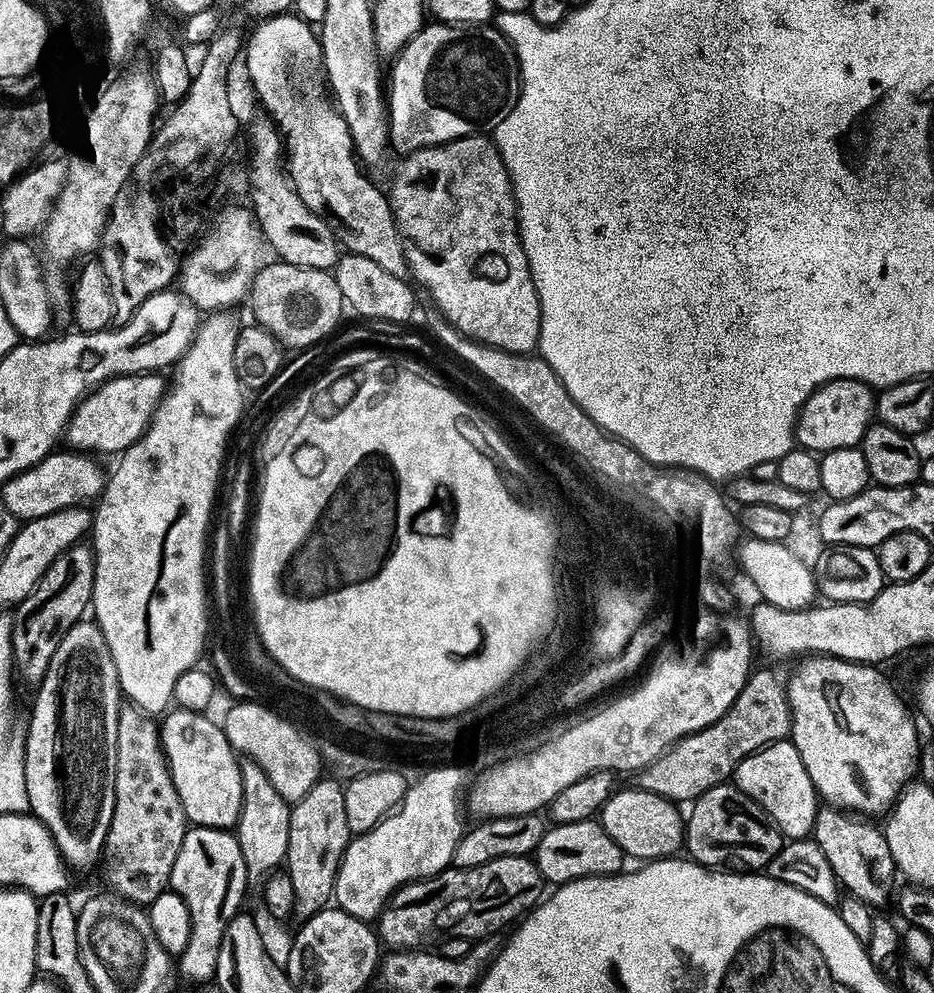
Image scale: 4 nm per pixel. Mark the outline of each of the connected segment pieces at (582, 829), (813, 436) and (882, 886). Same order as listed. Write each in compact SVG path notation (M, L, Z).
M599 819L549 827L534 859L545 881L552 886L572 884L575 880L589 880L595 876L618 876L625 871L626 863L625 854L618 842L614 842L614 838L606 834Z
M835 380L822 386L804 403L796 419L796 442L803 451L823 454L860 448L864 435L873 427L877 393L861 380Z
M824 806L816 819L814 839L818 846L822 846L822 854L826 854L830 866L834 866L834 874L847 895L849 892L854 899L872 908L884 908L891 900L893 903L898 869L894 854L890 854L887 835L881 829L879 832L872 824L875 823L857 818L839 808Z

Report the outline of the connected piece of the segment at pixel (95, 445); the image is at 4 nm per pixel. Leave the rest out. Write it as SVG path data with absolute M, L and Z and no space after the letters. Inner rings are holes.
M145 374L143 376L119 376L116 380L106 382L102 387L92 392L77 406L66 429L66 444L71 451L77 454L97 454L115 457L131 450L137 442L148 432L158 406L166 395L166 380L160 374Z

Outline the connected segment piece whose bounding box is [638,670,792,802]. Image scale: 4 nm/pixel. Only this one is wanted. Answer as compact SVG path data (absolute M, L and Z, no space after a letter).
M753 671L738 702L734 702L727 714L714 726L695 732L668 749L659 760L643 770L639 787L673 802L695 802L710 790L729 783L746 758L772 744L787 741L791 734L792 711L785 681L772 672Z

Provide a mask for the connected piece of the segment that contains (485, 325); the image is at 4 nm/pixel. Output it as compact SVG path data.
M468 136L464 140L455 140L449 144L441 144L438 148L424 148L421 152L411 153L404 164L404 173L400 176L400 185L396 193L392 192L390 199L395 207L396 221L407 243L407 257L411 279L417 285L428 291L428 296L433 300L435 311L439 312L449 324L457 329L461 335L469 340L484 344L486 347L497 348L498 351L511 352L514 355L526 356L535 353L540 346L540 299L538 290L534 286L532 267L528 261L528 251L524 249L522 235L522 217L518 211L518 201L512 183L512 173L508 170L508 163L500 149L488 136Z

